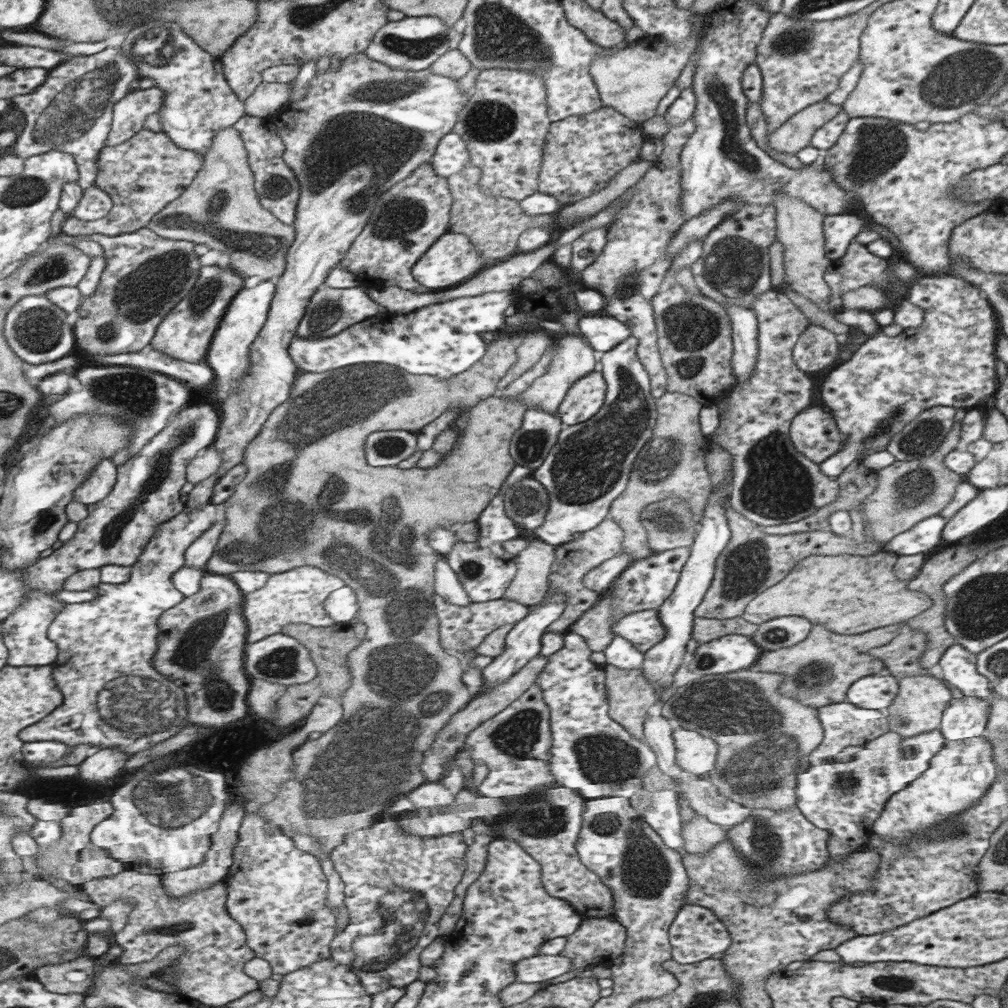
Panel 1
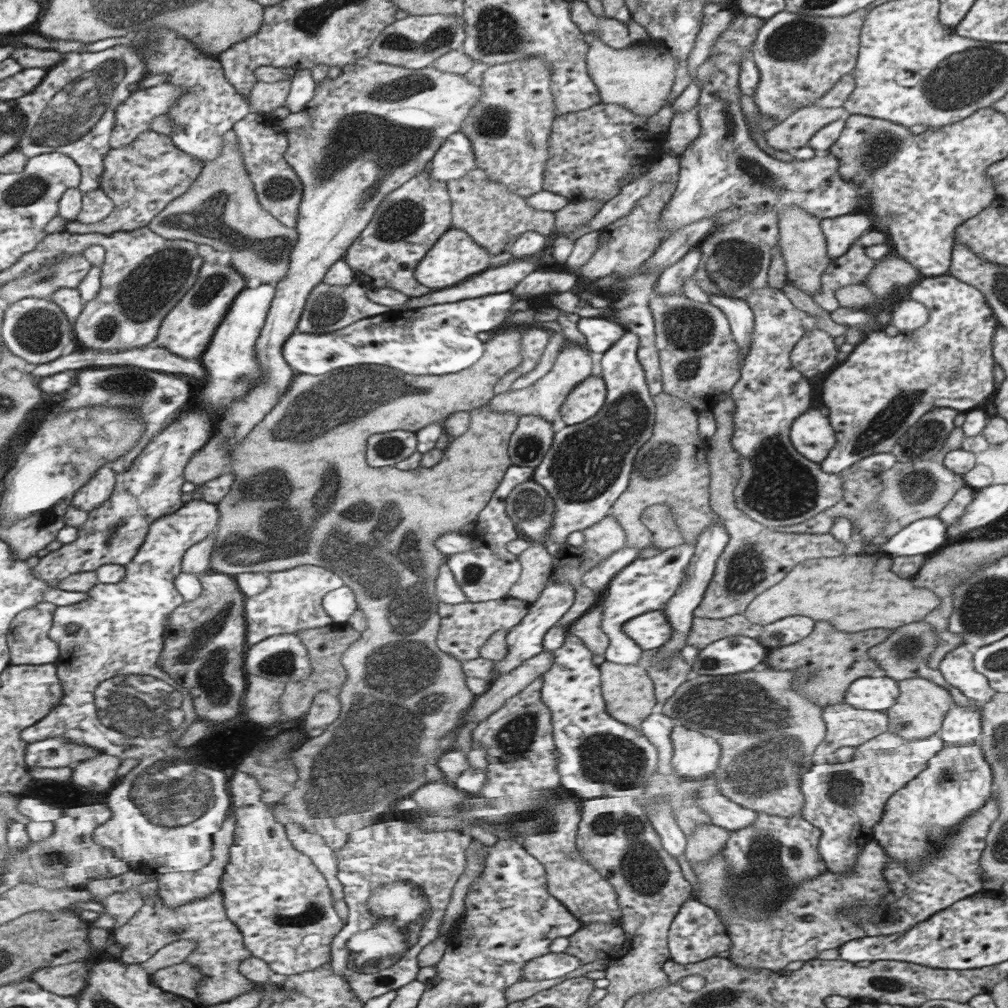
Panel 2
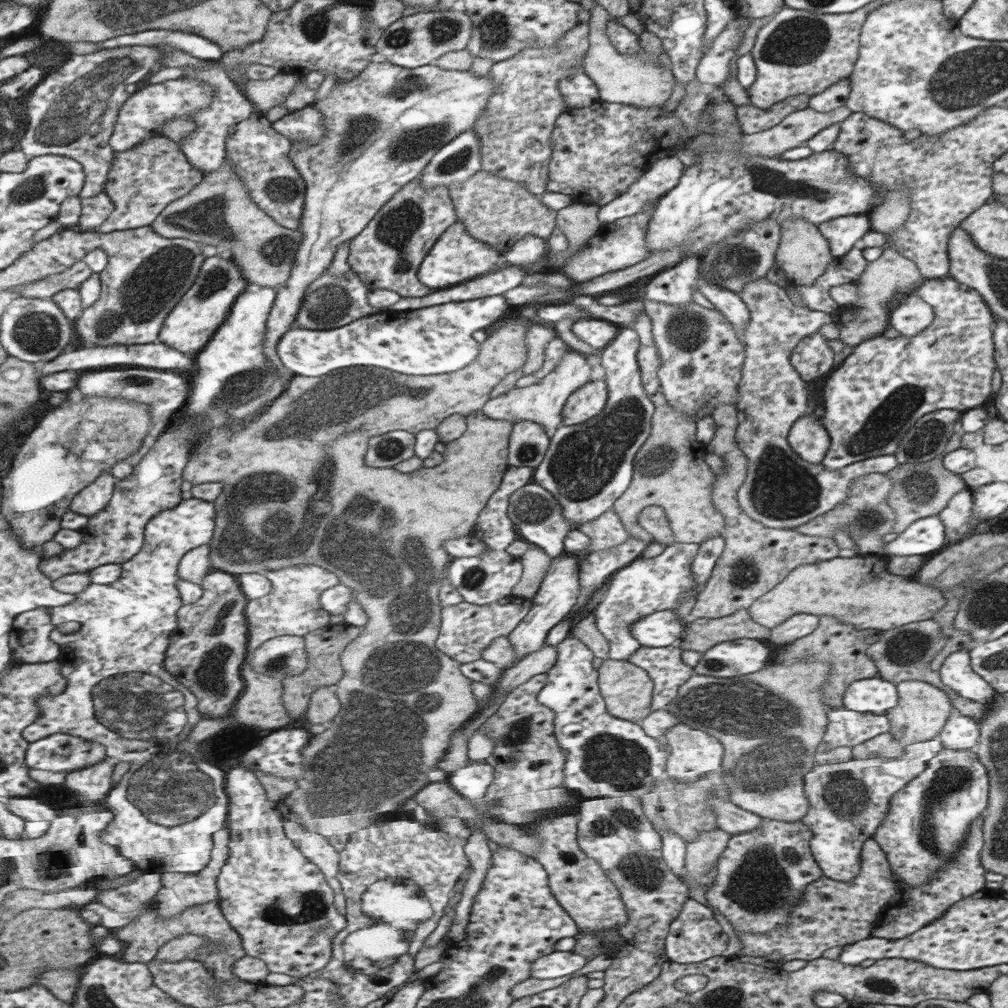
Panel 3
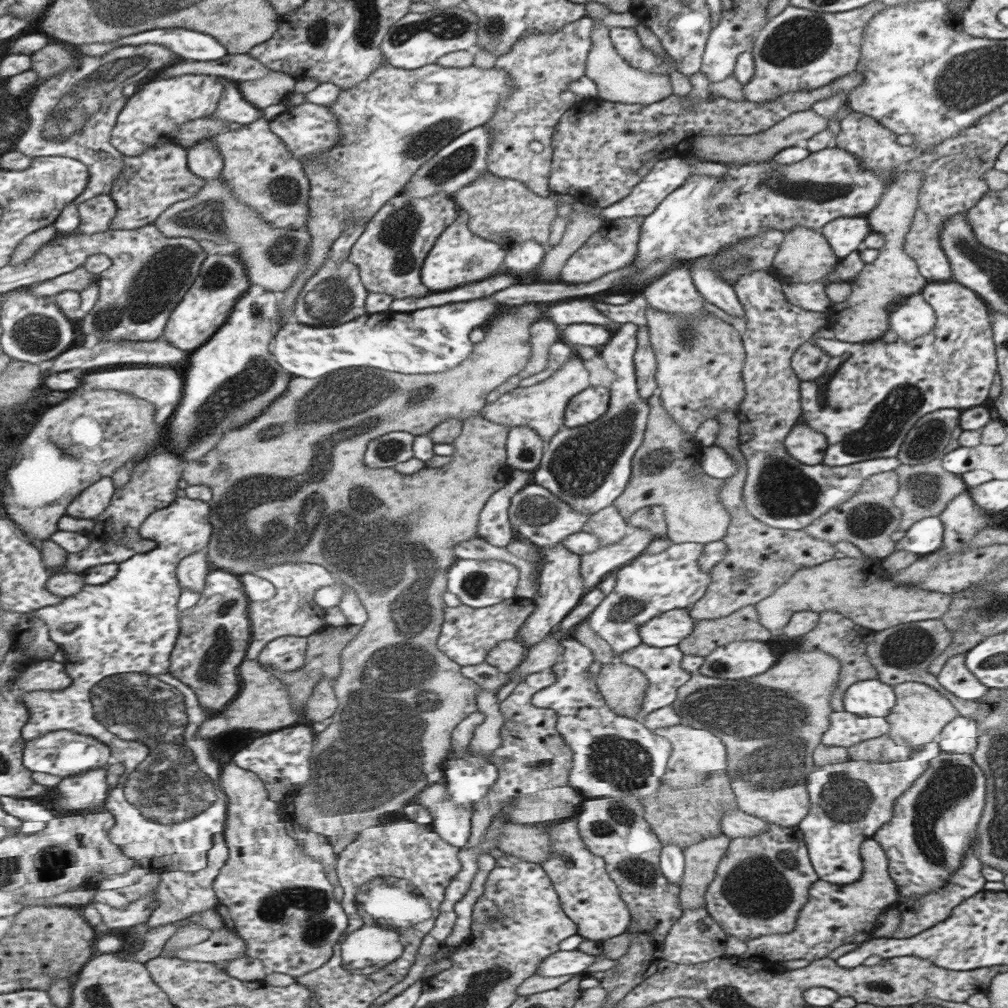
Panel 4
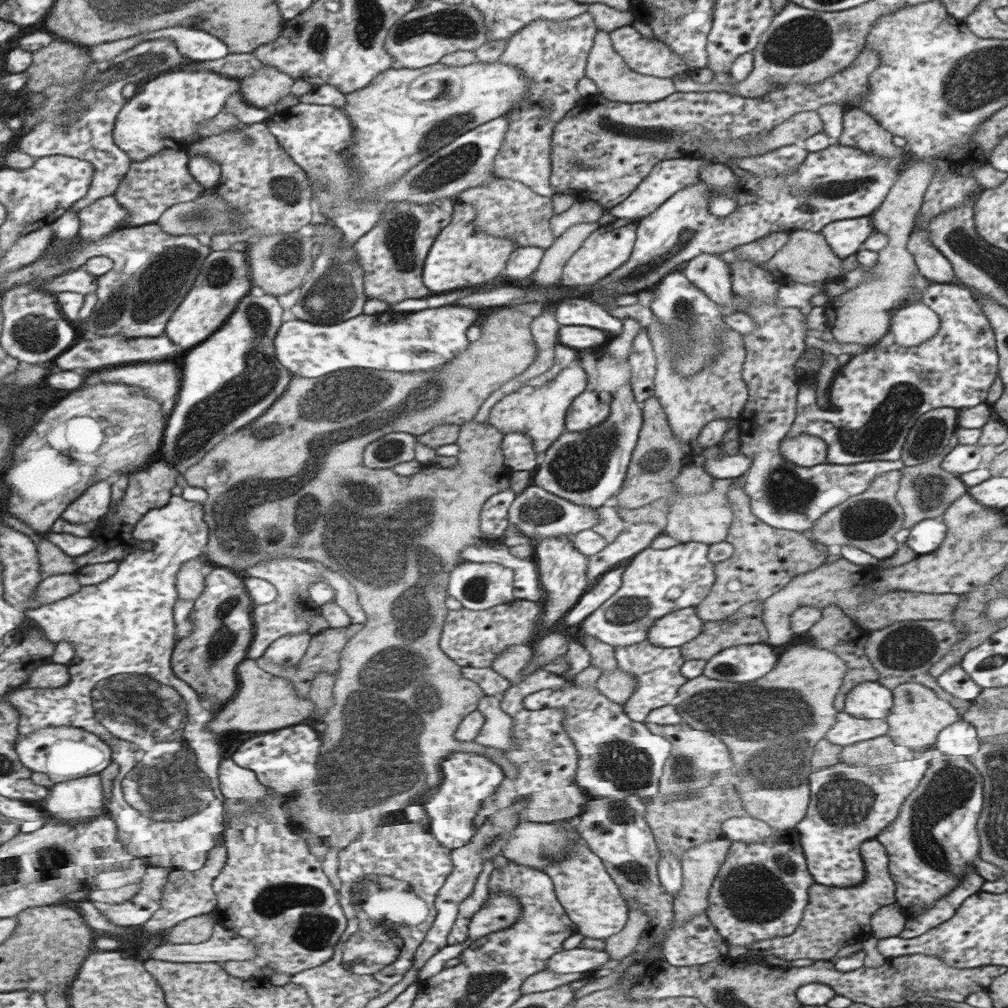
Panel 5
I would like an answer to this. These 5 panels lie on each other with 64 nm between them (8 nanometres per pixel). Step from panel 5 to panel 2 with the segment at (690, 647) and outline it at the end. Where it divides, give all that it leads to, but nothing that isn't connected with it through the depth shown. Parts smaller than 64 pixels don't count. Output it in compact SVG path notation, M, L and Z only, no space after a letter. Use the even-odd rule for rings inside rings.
M735 614L729 618L721 618L721 620L709 620L709 618L693 618L691 622L691 630L685 638L685 646L697 648L699 652L703 648L707 648L711 642L723 640L723 638L733 638L739 632L749 632L749 634L761 634L761 626L753 626L747 622L747 618L743 614ZM725 632L733 632L733 634L725 634Z

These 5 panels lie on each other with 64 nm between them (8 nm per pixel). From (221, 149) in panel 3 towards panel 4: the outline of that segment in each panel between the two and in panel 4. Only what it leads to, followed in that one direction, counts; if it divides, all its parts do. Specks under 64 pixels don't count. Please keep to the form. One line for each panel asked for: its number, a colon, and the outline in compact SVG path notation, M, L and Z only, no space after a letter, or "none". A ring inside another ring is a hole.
4: M227 86L223 102L219 104L219 110L211 118L217 118L217 116L227 118L235 126L247 126L247 124L255 124L257 120L263 120L263 110L251 104L243 96L239 86ZM205 138L197 146L187 148L191 172L205 178L207 182L219 180L223 176L223 170L225 170L225 158L219 152L219 148L215 148L215 144L211 140L213 138Z

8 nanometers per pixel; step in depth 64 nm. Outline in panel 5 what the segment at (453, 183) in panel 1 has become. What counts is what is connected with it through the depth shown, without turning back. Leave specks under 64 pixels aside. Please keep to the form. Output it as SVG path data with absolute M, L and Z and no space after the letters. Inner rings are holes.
M497 178L491 184L463 192L463 196L459 196L457 202L469 204L477 210L475 226L479 230L493 234L493 236L507 236L507 238L515 240L521 248L535 246L535 248L547 250L555 242L555 236L551 230L551 218L553 218L551 198L537 196L529 186L525 186L521 182Z

